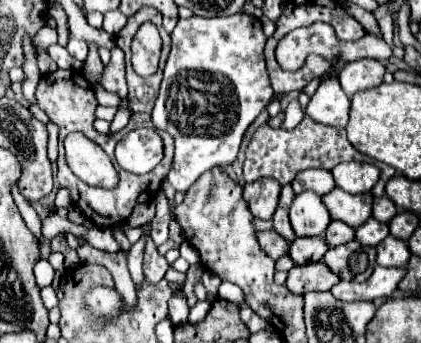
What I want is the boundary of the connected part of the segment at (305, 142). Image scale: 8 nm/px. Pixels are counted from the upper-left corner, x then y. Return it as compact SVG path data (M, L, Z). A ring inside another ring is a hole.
M304 116L302 122L286 132L280 128L270 128L268 124L262 124L252 142L248 144L246 150L246 162L244 162L244 180L246 182L256 182L258 178L274 178L278 180L282 186L290 184L298 172L308 170L308 168L324 168L324 170L332 170L336 164L340 162L348 162L348 160L358 160L358 162L370 162L368 156L360 154L358 150L352 148L352 144L346 138L346 130L344 128L332 128L332 126L324 126L314 122L312 118Z

